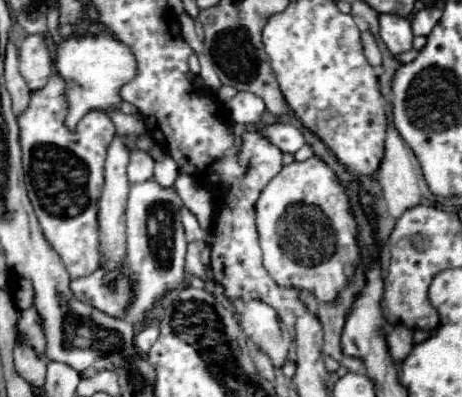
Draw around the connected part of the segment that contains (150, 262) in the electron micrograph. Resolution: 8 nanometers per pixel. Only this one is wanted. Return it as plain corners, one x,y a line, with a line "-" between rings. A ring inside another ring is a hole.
154,178
130,186
128,208
126,208
126,228
128,228
126,266
128,266
128,276
134,280
136,300
128,308
128,320
132,320
134,324
142,324
146,320
146,314
152,312
154,308
156,296
174,290
182,282
190,282
190,286
194,288
204,288
202,280
188,276
184,270
186,238
180,220
182,206
184,204
176,194
176,190
158,184

